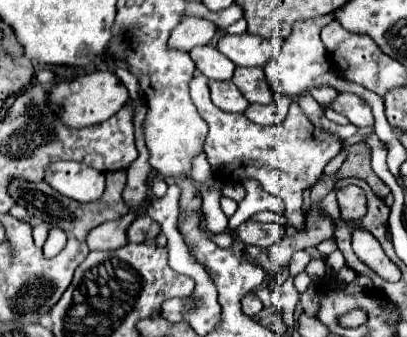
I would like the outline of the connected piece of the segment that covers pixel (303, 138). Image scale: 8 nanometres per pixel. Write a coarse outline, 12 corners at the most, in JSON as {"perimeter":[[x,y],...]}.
{"perimeter":[[189,83],[223,183],[257,179],[305,229],[303,191],[341,151],[295,101],[263,127]]}

